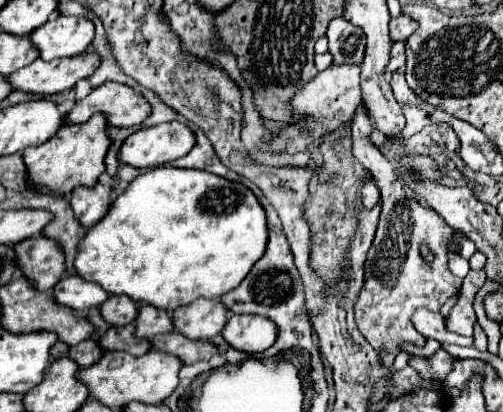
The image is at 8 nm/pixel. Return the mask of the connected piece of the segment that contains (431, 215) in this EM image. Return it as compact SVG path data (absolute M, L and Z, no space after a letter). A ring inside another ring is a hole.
M360 105L354 119L352 119L352 139L354 139L354 147L352 153L354 157L370 171L376 187L380 189L380 205L382 205L382 213L380 213L380 223L378 223L378 231L376 237L372 241L372 247L368 251L368 259L366 259L366 273L364 273L364 287L360 289L360 295L354 303L354 317L356 317L356 325L360 329L360 333L366 337L366 341L370 341L370 345L380 353L382 363L394 363L396 355L400 353L400 345L404 343L412 343L414 347L424 347L426 337L422 333L416 331L416 327L412 325L412 315L416 309L424 307L428 311L438 311L444 301L448 297L452 297L460 285L462 279L454 277L448 271L448 245L454 241L454 231L452 227L448 227L444 223L444 219L440 219L440 215L436 215L432 209L422 207L414 197L406 195L406 187L402 183L402 179L398 177L394 165L390 161L386 161L386 157L380 153L380 149L376 149L374 141L372 141L372 121L368 121L368 115L364 111L364 107ZM422 247L428 247L430 253L434 255L432 261L426 261L422 257Z

